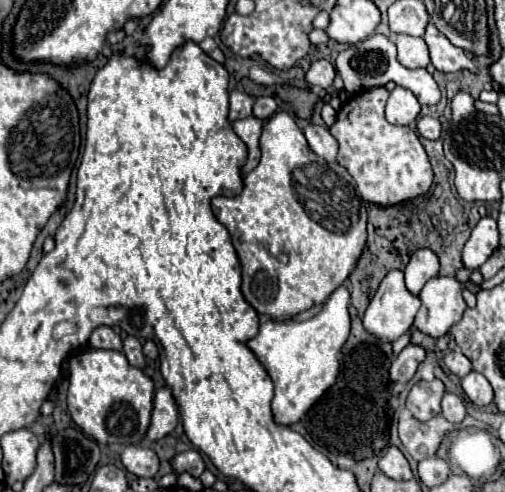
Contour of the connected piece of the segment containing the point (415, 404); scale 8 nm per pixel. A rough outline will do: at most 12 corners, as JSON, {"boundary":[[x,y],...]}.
{"boundary":[[418,381],[406,407],[418,421],[440,413],[444,383]]}

